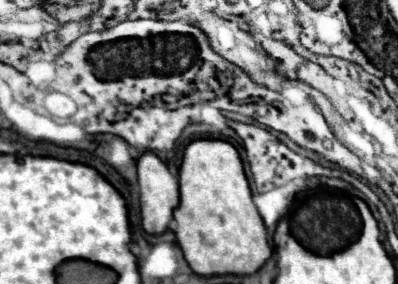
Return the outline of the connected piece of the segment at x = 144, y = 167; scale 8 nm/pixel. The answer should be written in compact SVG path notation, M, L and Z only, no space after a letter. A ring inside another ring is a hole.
M144 152L138 158L138 186L144 230L148 234L162 234L180 202L178 178L168 170L162 158L154 152Z

